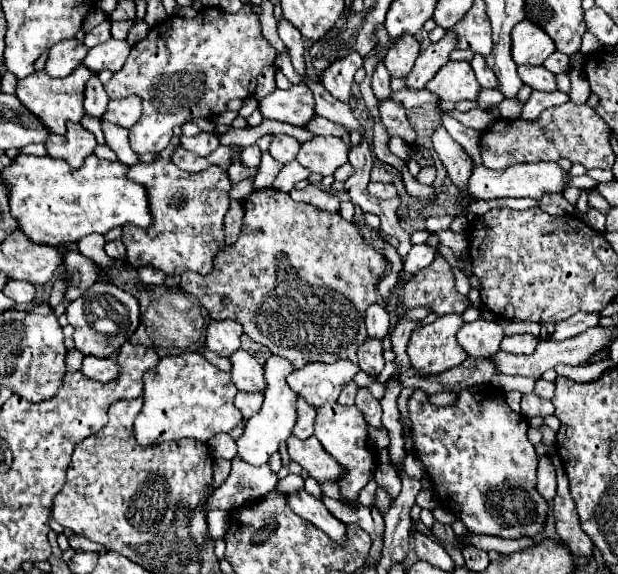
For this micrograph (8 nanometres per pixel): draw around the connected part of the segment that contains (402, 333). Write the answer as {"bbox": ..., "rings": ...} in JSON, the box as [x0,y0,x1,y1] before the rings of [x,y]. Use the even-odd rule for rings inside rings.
{"bbox":[392,319,422,373],"rings":[[[400,319],[400,323],[394,327],[394,331],[392,331],[392,351],[396,353],[396,363],[400,365],[398,369],[396,369],[396,373],[398,371],[402,371],[402,369],[408,369],[410,367],[410,363],[408,363],[408,355],[406,355],[406,343],[408,343],[408,339],[410,339],[410,333],[412,333],[412,329],[414,327],[420,327],[422,323],[416,319]]]}

